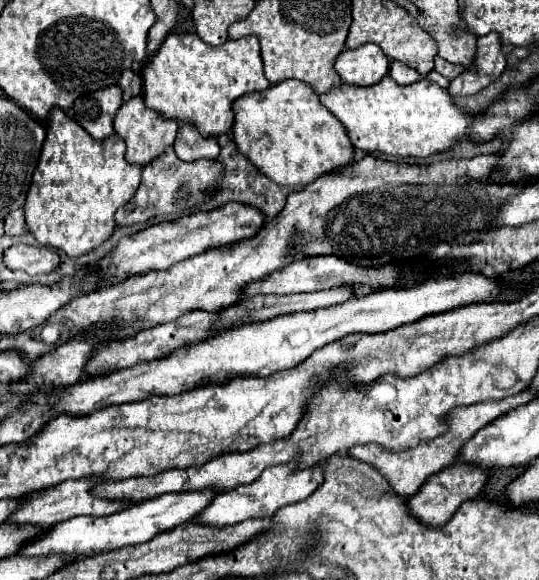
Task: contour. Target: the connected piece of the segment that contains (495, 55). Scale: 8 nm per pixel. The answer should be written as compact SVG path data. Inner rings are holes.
M491 32L477 40L475 64L471 70L463 72L461 86L457 76L453 82L449 82L447 90L451 96L459 96L459 88L461 88L461 96L477 94L479 90L487 88L495 78L499 78L503 70L505 70L505 54L501 50L501 40L497 32Z

